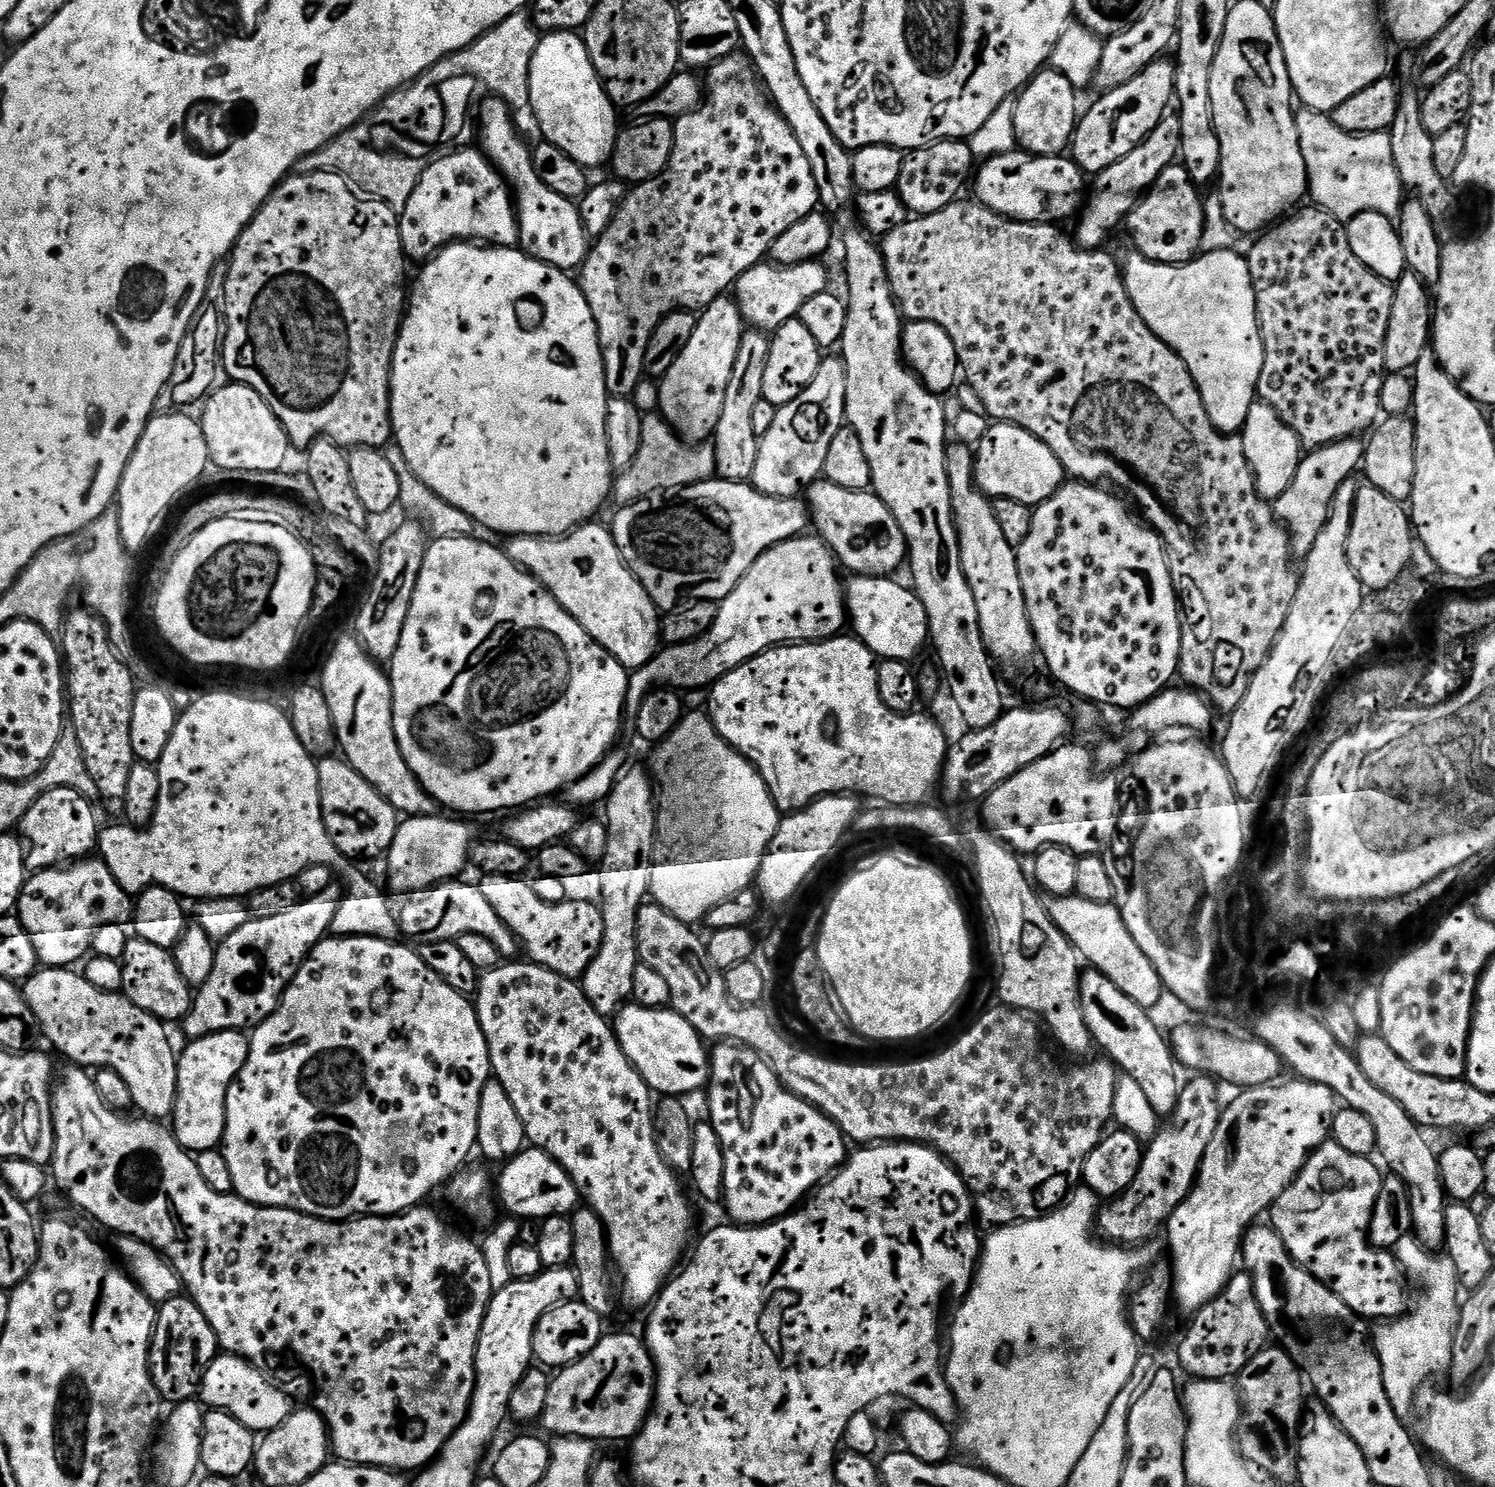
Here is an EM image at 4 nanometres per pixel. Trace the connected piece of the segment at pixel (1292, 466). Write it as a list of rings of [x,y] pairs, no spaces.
[[[1257,402],[1250,406],[1250,414],[1246,414],[1246,422],[1242,429],[1242,439],[1246,458],[1256,475],[1256,489],[1263,500],[1274,502],[1294,482],[1294,474],[1298,474],[1298,466],[1302,459],[1302,445],[1298,434],[1282,420],[1278,410],[1268,404]]]

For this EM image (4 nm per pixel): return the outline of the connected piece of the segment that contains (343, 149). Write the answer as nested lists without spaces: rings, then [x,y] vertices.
[[[527,11],[510,14],[498,27],[491,28],[485,36],[478,38],[470,46],[442,58],[412,83],[391,92],[353,128],[338,134],[327,146],[319,148],[314,154],[302,158],[299,167],[305,172],[338,172],[361,193],[381,200],[383,204],[388,204],[395,212],[400,213],[406,202],[410,202],[410,194],[414,194],[414,186],[418,186],[418,178],[422,178],[426,166],[430,166],[437,158],[453,151],[457,146],[471,141],[468,139],[472,136],[474,109],[477,105],[489,98],[499,98],[516,110],[529,107],[530,62],[534,58],[534,50],[540,37],[541,33]]]

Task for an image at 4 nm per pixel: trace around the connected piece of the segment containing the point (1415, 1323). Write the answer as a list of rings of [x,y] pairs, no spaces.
[[[1414,1235],[1404,1236],[1402,1242],[1396,1244],[1394,1255],[1403,1268],[1405,1277],[1412,1282],[1417,1280],[1424,1287],[1424,1293],[1421,1294],[1417,1304],[1415,1301],[1414,1310],[1399,1316],[1396,1320],[1377,1323],[1374,1328],[1374,1343],[1378,1358],[1382,1362],[1382,1382],[1386,1386],[1386,1398],[1390,1398],[1390,1406],[1394,1406],[1394,1410],[1401,1418],[1408,1418],[1416,1408],[1416,1395],[1419,1394],[1420,1387],[1431,1376],[1436,1376],[1439,1372],[1447,1373],[1452,1364],[1452,1343],[1456,1337],[1456,1327],[1460,1317],[1462,1288],[1454,1270],[1454,1262],[1450,1257],[1424,1248],[1422,1242]]]

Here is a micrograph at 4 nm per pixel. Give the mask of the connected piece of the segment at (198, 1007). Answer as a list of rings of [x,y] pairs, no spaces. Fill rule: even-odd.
[[[339,887],[327,888],[322,890],[322,894],[301,899],[300,903],[290,906],[290,910],[285,910],[283,914],[277,914],[274,918],[249,918],[246,926],[239,928],[235,934],[230,934],[230,938],[219,941],[214,970],[210,970],[210,978],[206,978],[206,982],[195,993],[192,1008],[182,1021],[187,1039],[200,1040],[203,1036],[215,1032],[248,1030],[270,1018],[270,1014],[274,1014],[281,998],[284,997],[289,982],[300,969],[302,961],[315,944],[319,944],[329,935],[329,928],[334,922],[341,899],[342,892]]]

